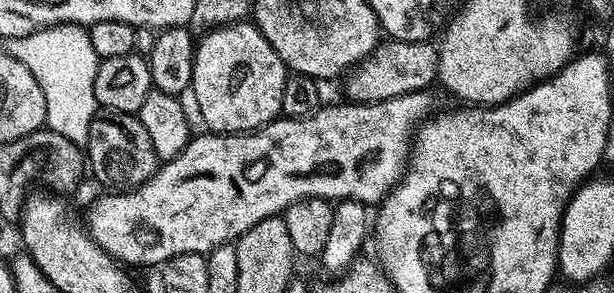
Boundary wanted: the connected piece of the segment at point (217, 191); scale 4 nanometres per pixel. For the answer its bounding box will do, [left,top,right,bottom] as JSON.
[88,91,434,266]

